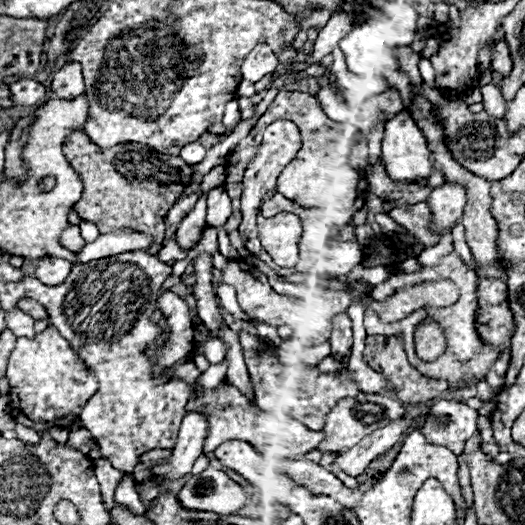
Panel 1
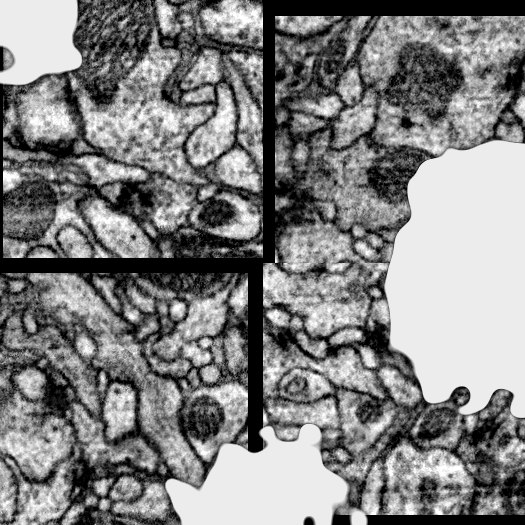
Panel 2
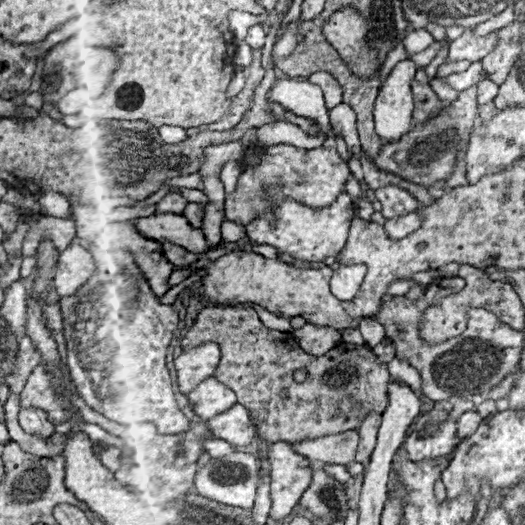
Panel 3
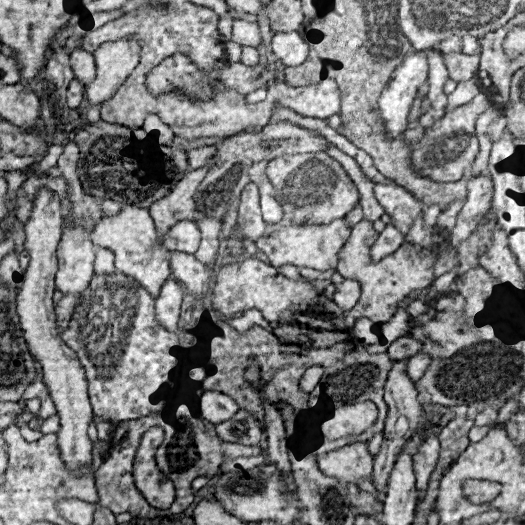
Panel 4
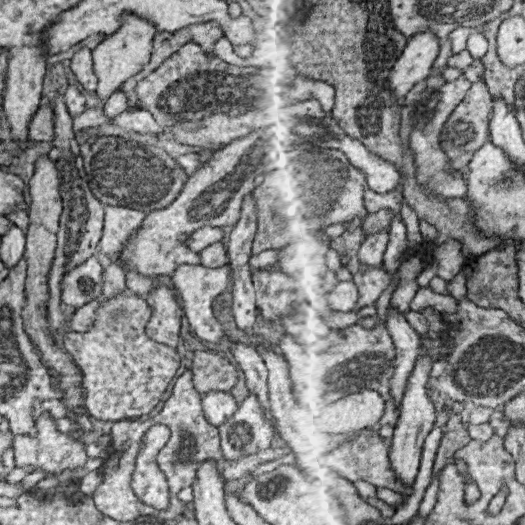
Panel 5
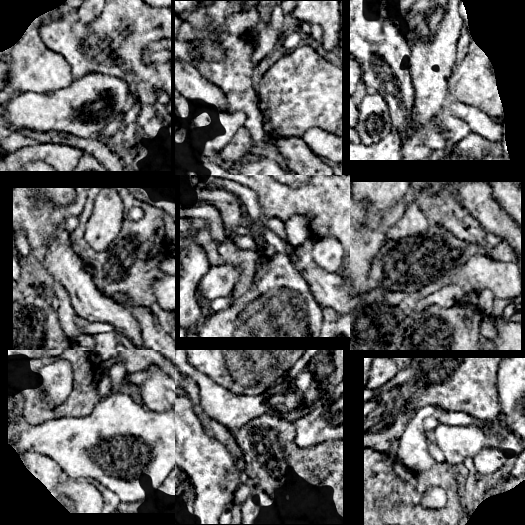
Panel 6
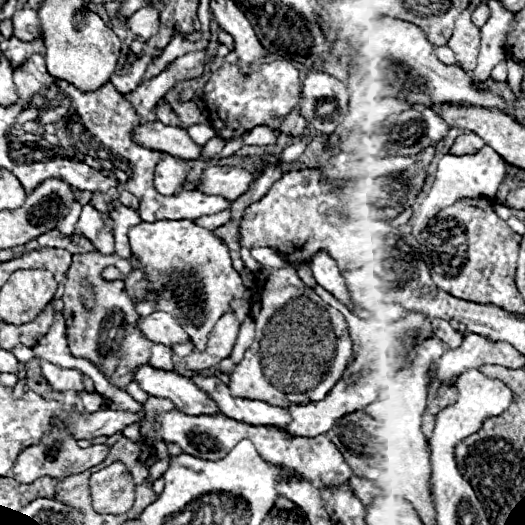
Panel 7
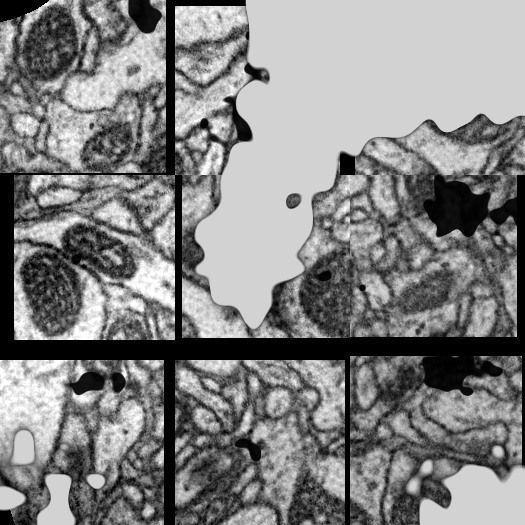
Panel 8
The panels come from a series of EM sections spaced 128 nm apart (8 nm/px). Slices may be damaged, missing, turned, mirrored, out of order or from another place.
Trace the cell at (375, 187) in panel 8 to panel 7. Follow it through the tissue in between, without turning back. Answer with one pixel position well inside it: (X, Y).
(185, 395)

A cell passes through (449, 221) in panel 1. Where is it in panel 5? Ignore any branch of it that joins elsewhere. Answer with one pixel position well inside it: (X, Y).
(370, 255)

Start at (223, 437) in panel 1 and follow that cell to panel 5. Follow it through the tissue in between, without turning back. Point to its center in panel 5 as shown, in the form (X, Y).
(368, 459)

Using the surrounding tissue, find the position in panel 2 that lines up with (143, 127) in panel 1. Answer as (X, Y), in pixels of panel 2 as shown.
(420, 134)

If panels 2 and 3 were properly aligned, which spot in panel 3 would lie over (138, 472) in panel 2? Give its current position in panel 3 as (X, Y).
(413, 191)

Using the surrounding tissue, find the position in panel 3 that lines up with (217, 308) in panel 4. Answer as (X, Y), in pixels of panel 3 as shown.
(215, 299)

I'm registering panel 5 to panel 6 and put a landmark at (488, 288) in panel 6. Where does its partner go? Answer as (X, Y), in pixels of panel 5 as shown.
(96, 110)

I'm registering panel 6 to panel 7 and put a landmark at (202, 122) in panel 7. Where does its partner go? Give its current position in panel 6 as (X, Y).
(256, 101)

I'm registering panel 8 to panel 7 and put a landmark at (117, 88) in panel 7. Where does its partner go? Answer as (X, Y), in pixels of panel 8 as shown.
(246, 507)

